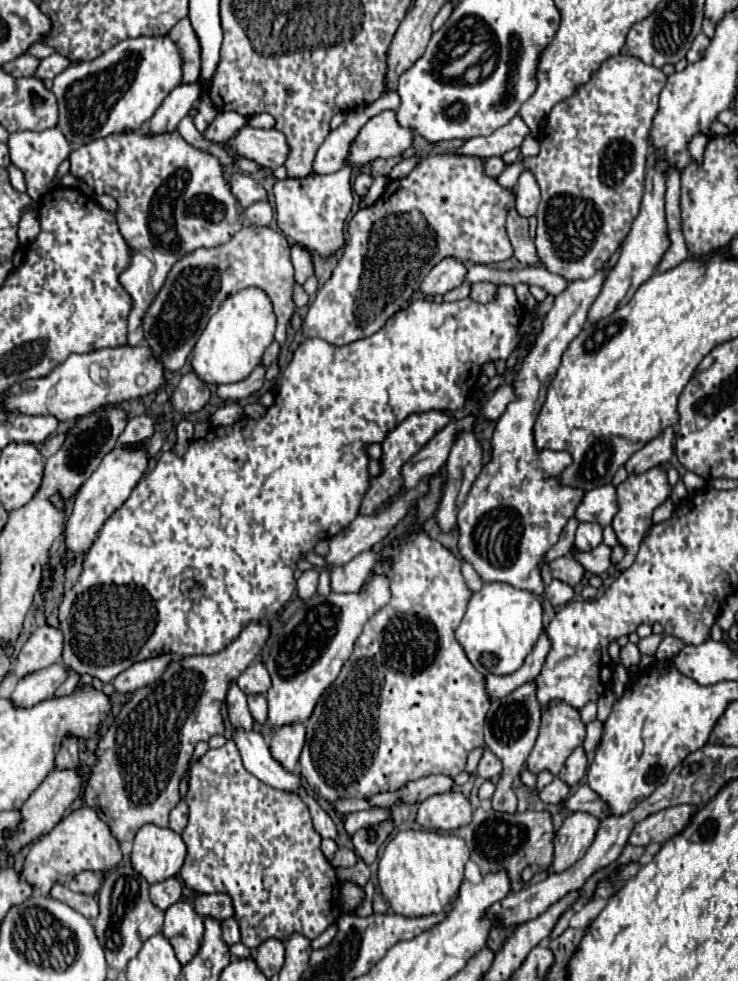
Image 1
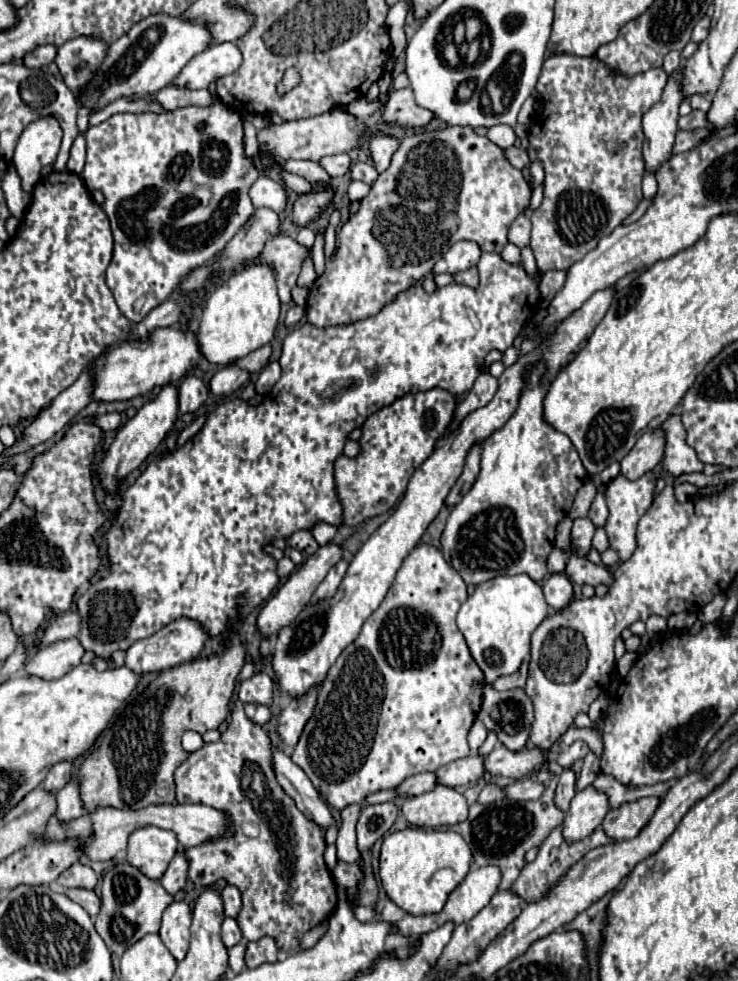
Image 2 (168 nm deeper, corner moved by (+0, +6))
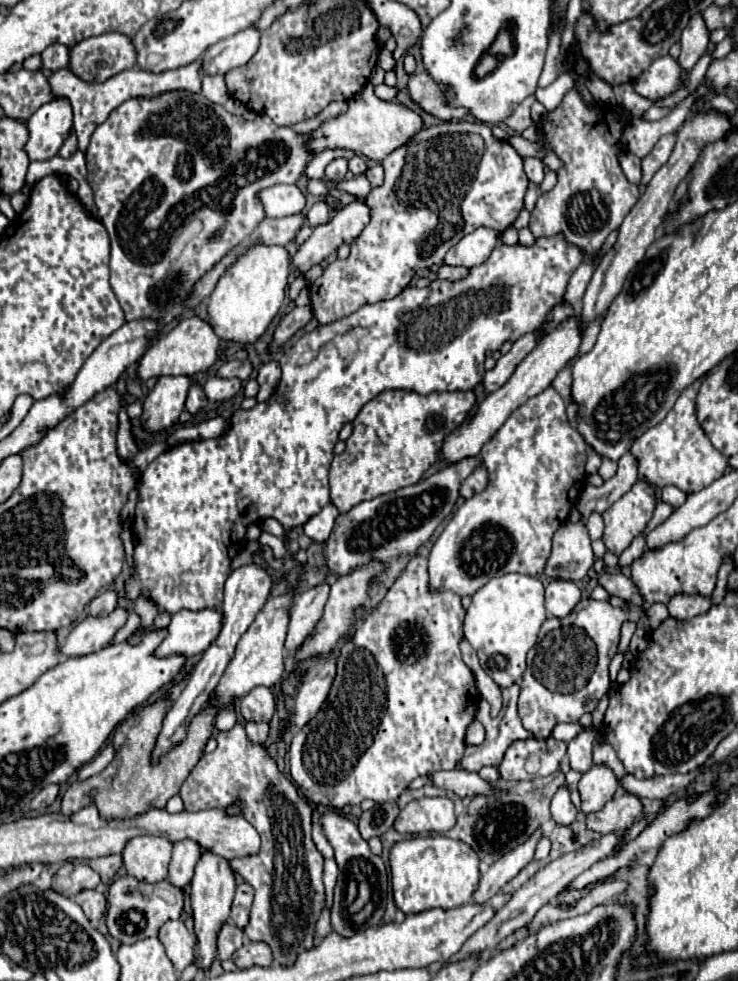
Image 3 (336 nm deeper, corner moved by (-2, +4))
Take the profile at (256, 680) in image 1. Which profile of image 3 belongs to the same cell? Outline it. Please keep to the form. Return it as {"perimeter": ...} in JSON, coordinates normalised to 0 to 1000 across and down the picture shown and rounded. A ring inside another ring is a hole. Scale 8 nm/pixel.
{"perimeter":[[[347,699],[347,703],[339,703],[331,712],[325,712],[325,726],[333,734],[366,736],[374,726],[371,707],[360,699]]]}

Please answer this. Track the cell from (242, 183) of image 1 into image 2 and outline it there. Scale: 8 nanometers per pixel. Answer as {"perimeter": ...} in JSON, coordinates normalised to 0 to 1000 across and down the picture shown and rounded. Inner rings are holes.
{"perimeter":[[[352,179],[341,192],[339,192],[339,202],[347,212],[366,212],[371,216],[382,216],[388,212],[390,200],[385,194],[382,186],[374,186],[363,179]]]}

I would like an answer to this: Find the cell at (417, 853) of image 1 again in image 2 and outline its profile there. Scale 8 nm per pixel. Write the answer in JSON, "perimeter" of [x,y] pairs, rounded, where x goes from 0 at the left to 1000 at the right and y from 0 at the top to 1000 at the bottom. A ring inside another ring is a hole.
{"perimeter":[[[550,844],[520,856],[515,871],[515,895],[534,922],[558,934],[572,934],[602,926],[607,911],[631,895],[637,881],[637,862],[618,848]]]}

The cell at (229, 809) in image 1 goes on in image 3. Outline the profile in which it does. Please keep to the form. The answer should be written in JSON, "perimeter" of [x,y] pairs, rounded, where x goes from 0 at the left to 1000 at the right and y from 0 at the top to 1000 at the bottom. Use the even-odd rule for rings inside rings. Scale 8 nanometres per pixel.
{"perimeter":[[[320,738],[309,746],[295,748],[295,762],[287,769],[276,769],[271,777],[263,781],[257,791],[249,795],[244,803],[244,811],[249,822],[317,822],[325,818],[328,832],[350,846],[355,854],[352,871],[341,871],[336,875],[314,875],[312,885],[328,893],[344,905],[344,922],[339,930],[336,944],[331,944],[331,952],[344,960],[360,960],[369,966],[371,979],[377,983],[396,983],[401,975],[425,960],[425,944],[439,926],[439,901],[436,901],[436,871],[428,866],[423,858],[423,824],[417,815],[404,809],[404,803],[390,795],[374,781],[371,773],[363,769],[360,760],[347,760],[336,756],[336,748],[331,748],[331,740]],[[371,893],[374,893],[374,928],[369,924],[371,911]]]}

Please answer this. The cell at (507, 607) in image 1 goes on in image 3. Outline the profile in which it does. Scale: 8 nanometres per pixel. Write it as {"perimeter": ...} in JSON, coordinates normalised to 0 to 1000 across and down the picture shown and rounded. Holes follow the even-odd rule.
{"perimeter":[[[686,585],[667,589],[642,608],[629,630],[629,650],[648,665],[656,685],[686,701],[707,691],[713,683],[713,667],[726,656],[726,646],[740,632],[737,597],[729,589],[713,585]]]}

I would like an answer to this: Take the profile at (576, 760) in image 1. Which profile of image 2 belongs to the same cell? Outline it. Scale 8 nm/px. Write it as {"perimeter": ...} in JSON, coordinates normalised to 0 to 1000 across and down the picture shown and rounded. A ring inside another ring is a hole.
{"perimeter":[[[764,785],[759,789],[759,795],[756,795],[756,801],[753,801],[753,809],[751,809],[753,824],[767,828],[770,822],[772,822],[772,815],[778,813],[778,809],[780,809],[780,791],[778,791],[775,785]]]}

